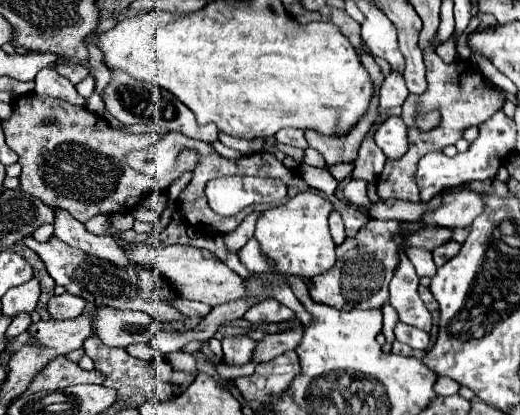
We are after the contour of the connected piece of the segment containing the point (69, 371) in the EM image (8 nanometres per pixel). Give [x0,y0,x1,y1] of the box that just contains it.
[23,355,103,395]

